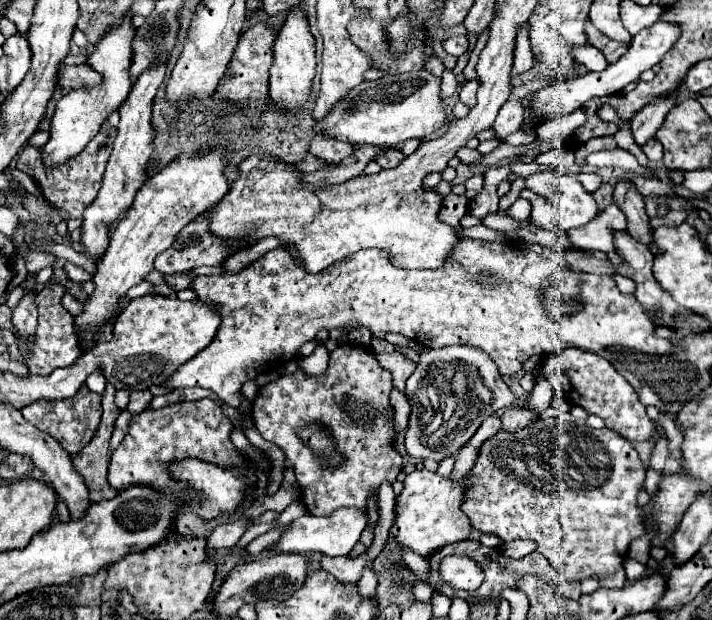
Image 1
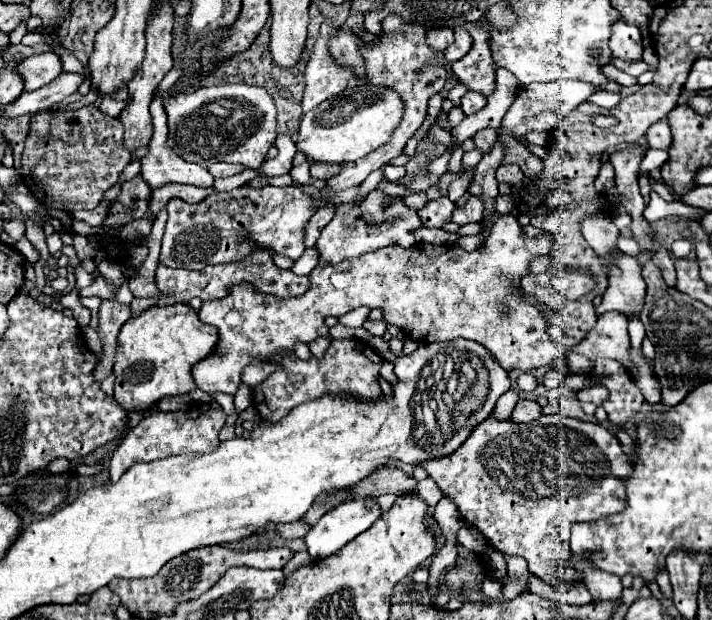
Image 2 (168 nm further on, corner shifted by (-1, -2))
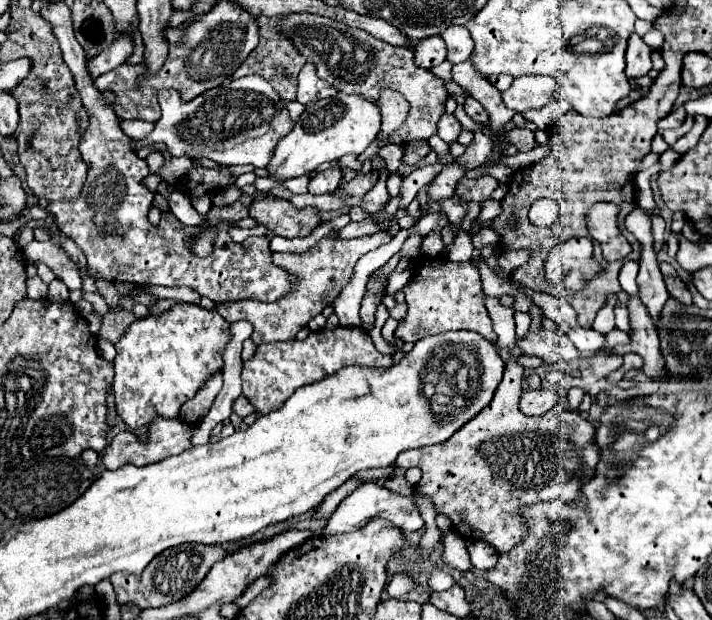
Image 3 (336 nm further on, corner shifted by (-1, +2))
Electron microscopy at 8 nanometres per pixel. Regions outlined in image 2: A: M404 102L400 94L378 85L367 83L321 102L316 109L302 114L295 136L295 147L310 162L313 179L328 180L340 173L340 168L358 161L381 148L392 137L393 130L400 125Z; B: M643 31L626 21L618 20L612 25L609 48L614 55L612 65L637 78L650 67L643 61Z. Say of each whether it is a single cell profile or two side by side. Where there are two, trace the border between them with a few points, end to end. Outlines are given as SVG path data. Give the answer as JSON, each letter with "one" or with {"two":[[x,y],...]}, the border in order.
{"A":{"two":[[310,162],[337,163],[341,166]]},"B":{"two":[[614,58],[626,61],[641,60]]}}

